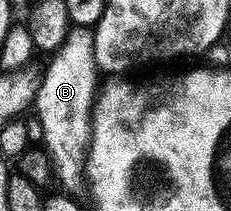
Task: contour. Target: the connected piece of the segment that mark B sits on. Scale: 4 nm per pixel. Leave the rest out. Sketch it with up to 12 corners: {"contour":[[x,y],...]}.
{"contour":[[69,27],[34,113],[65,193],[81,191],[98,91],[93,29]]}

